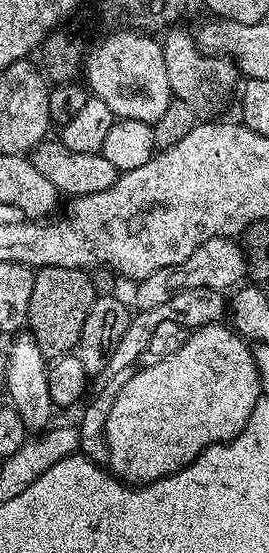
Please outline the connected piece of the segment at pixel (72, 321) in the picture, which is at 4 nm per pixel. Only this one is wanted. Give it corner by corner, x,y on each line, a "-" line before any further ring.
39,268
32,282
32,303
28,306
26,328
36,338
40,354
48,362
71,355
80,342
80,330
88,318
96,299
94,280
84,268

